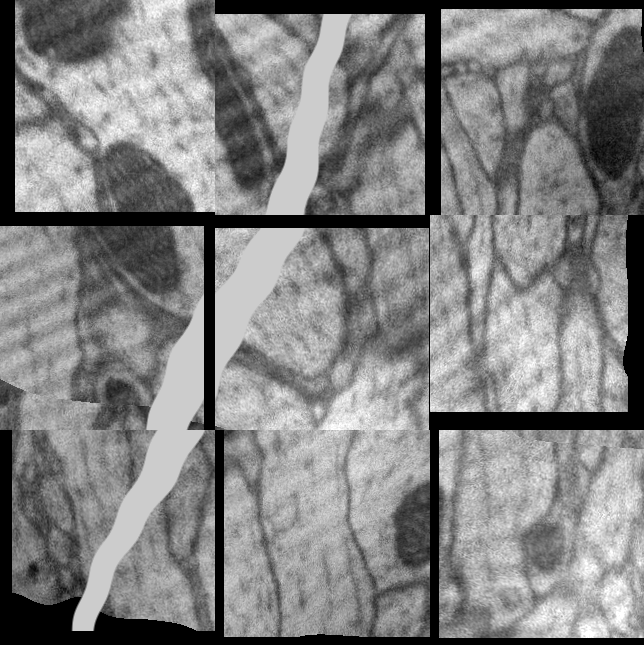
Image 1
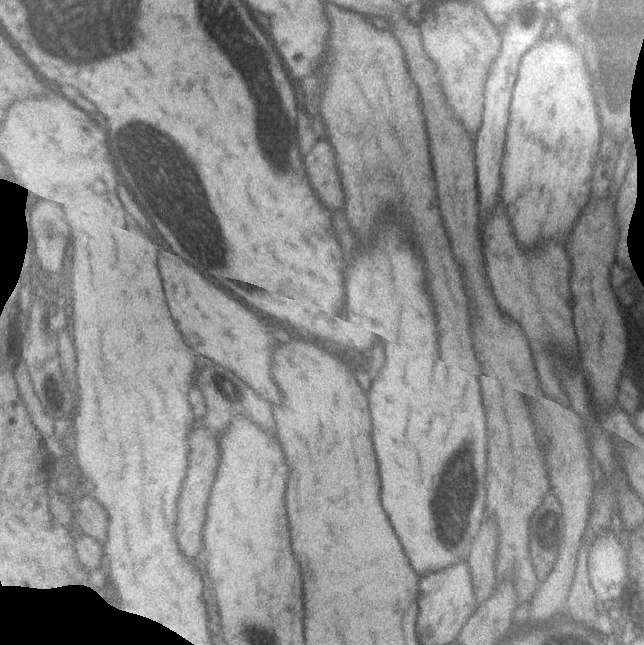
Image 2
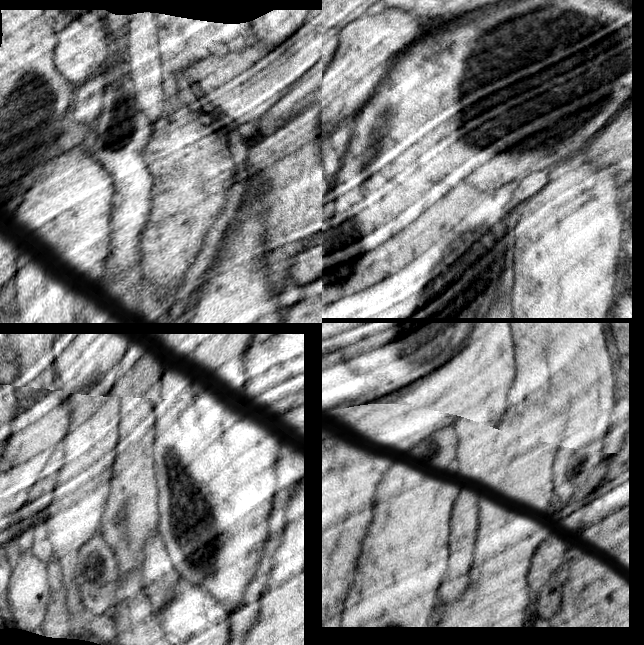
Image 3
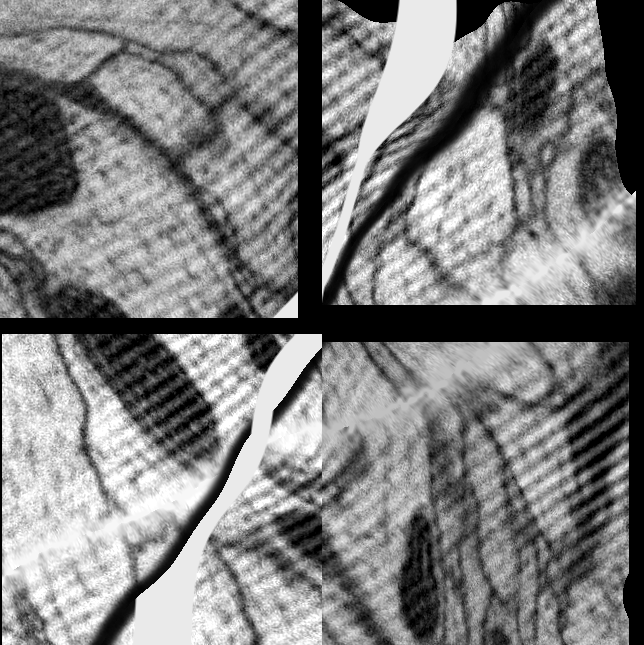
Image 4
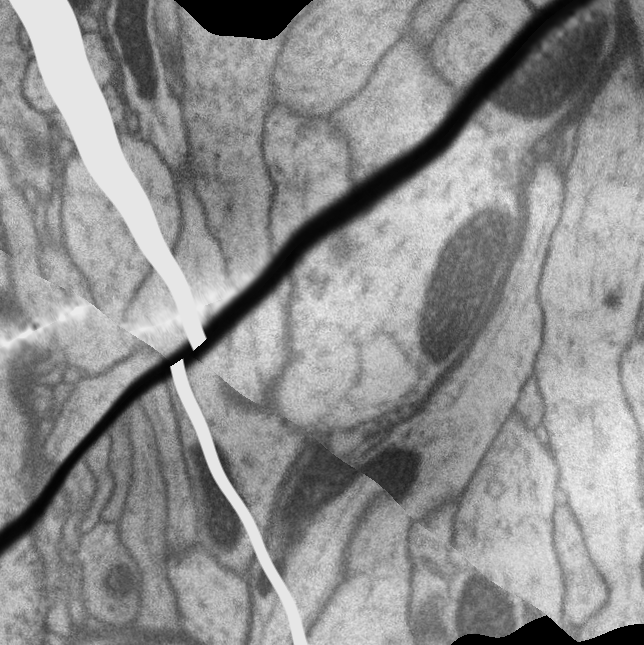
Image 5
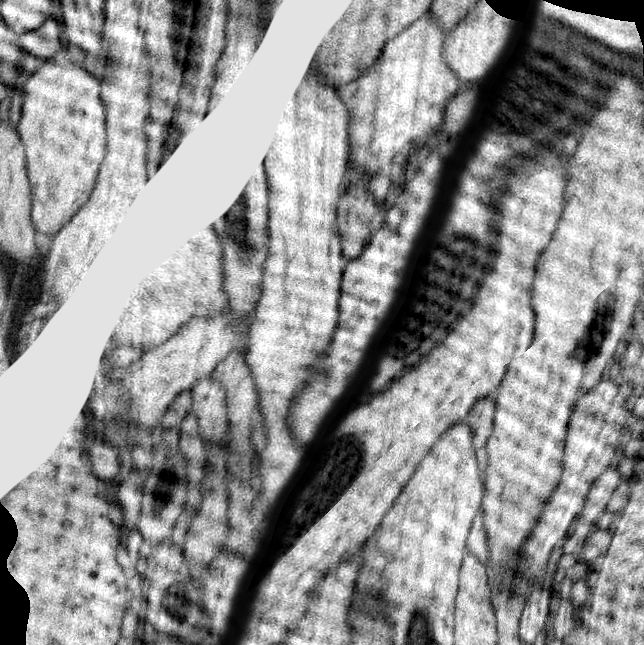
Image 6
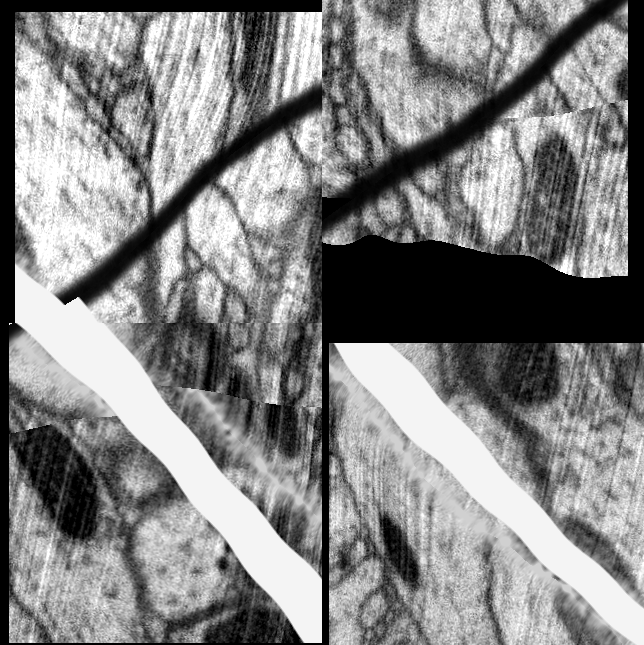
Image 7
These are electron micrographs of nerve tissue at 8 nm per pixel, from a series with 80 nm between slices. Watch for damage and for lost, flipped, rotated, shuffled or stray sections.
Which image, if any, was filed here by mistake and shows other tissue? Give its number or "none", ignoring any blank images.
none

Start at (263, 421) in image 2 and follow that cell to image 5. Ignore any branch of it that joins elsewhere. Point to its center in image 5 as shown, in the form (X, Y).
(528, 409)

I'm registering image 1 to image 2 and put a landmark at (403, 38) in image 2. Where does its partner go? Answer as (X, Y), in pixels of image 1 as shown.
(412, 104)

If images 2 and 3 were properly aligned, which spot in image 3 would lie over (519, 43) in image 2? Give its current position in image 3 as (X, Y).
(120, 165)

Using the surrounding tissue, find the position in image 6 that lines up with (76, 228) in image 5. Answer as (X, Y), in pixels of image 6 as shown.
(33, 146)

